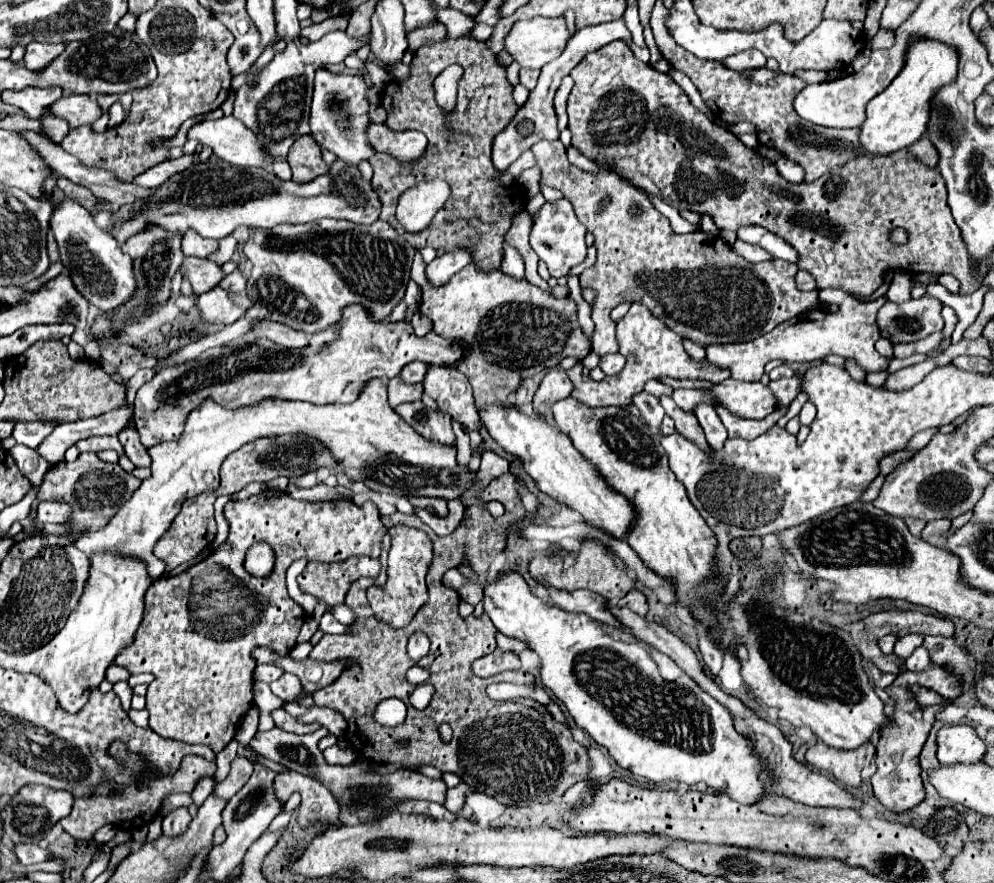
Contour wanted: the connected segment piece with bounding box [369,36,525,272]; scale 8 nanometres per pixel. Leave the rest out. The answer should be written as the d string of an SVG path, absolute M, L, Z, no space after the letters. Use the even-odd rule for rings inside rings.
M469 36L457 40L441 40L435 44L427 44L417 50L411 62L411 78L397 84L389 84L385 88L383 102L387 108L387 126L393 130L417 130L423 132L429 140L425 156L415 164L401 164L389 154L371 156L373 166L373 188L379 192L383 222L389 222L399 236L405 236L409 244L417 250L431 246L441 252L451 252L451 248L459 248L459 244L475 244L475 260L479 270L493 272L503 262L503 236L513 224L515 214L519 214L525 206L525 198L517 184L503 186L499 184L501 172L491 164L491 142L497 132L501 132L509 120L517 112L517 104L513 102L513 86L505 78L505 68L497 64L493 52L489 52L485 42L477 42ZM459 64L465 68L463 80L459 84L457 94L457 110L445 114L433 96L433 80L447 66ZM439 122L447 124L439 128ZM441 178L451 186L451 196L443 204L443 208L435 214L429 228L419 234L409 234L401 228L395 218L395 208L399 196L417 186L419 182Z

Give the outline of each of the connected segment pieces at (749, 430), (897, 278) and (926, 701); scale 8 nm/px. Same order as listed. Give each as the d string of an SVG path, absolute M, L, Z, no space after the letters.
M717 408L717 414L721 418L721 422L725 424L727 432L729 432L729 438L743 438L743 440L753 440L757 436L761 436L763 432L767 432L769 428L775 426L775 422L783 416L783 410L775 410L769 418L763 418L763 420L743 420L743 418L737 418L733 414L729 414L725 408Z
M896 272L892 279L892 284L890 285L887 294L887 299L901 304L911 299L911 277L908 272Z
M911 686L909 688L913 700L919 704L919 708L927 708L927 706L935 706L935 704L945 704L947 700L943 700L943 696L939 696L937 692L923 688L923 686Z

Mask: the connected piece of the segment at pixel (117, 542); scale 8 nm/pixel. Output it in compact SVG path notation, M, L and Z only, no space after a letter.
M369 380L359 398L351 404L311 404L311 402L293 402L293 400L261 400L259 404L249 404L247 408L223 408L223 404L215 404L215 400L203 400L199 408L193 408L187 414L185 434L181 434L175 442L161 442L149 448L149 456L153 460L151 464L151 478L143 480L141 488L131 496L125 506L111 518L107 528L91 534L83 534L77 538L77 548L85 552L89 558L93 558L99 552L111 552L115 556L123 558L137 558L143 560L147 566L147 574L151 578L159 578L165 572L165 566L159 558L153 556L153 546L157 540L165 534L165 528L173 522L173 518L179 514L179 508L185 498L197 496L201 492L211 492L219 488L219 468L223 460L241 448L243 444L263 438L263 436L283 436L283 434L305 434L309 438L319 440L333 458L345 468L345 476L351 480L363 482L367 488L383 494L397 494L397 496L437 496L437 498L457 498L465 492L465 484L471 484L473 476L467 468L459 468L455 460L455 446L441 446L437 442L429 442L423 436L419 436L387 402L387 388L381 380Z

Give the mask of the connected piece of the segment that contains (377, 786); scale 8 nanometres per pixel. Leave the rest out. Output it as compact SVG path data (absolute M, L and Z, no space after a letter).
M273 728L267 732L257 732L251 740L251 748L263 758L269 758L269 760L279 762L295 772L301 772L305 776L319 780L325 788L329 788L333 798L341 806L347 806L347 810L351 814L355 814L361 822L377 820L377 818L381 818L381 814L387 816L391 806L397 806L405 800L429 800L429 802L445 804L447 786L443 780L431 780L431 778L427 778L419 772L411 772L411 770L395 770L391 774L381 774L367 762L351 762L349 766L329 764L317 746L319 740L321 740L321 730L317 730L313 734L297 736L297 734L289 734L281 728Z

